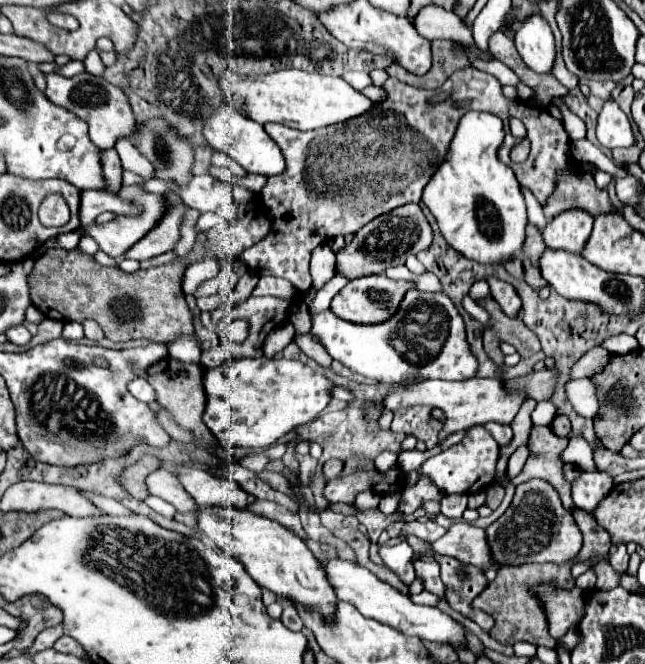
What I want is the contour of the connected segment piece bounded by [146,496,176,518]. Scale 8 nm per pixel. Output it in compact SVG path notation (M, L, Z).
M156 496L146 498L146 504L148 504L154 512L158 512L158 514L162 514L162 516L174 518L174 514L176 514L176 508L174 508L170 502L166 502L166 500L162 500L162 498L156 498Z

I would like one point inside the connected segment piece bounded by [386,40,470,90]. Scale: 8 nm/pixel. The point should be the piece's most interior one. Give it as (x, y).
(448, 56)

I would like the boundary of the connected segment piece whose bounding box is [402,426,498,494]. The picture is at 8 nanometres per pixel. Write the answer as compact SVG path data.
M474 426L464 436L464 440L460 440L456 446L448 448L442 454L436 454L436 456L428 458L420 468L416 468L412 472L406 472L404 474L406 482L402 484L402 488L404 490L412 488L422 476L426 476L444 494L452 494L452 492L470 494L470 492L476 492L476 490L486 488L490 484L492 474L494 474L494 466L496 466L496 458L498 458L498 444L496 444L496 440L482 426Z

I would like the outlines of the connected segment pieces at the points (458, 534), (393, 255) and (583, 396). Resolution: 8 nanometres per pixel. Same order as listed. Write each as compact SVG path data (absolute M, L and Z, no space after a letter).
M468 522L452 524L450 530L432 544L432 550L478 568L494 568L494 562L490 562L490 546L486 546L486 532Z
M418 204L400 206L398 210L390 210L390 214L380 214L378 218L370 220L352 240L346 244L346 250L338 250L336 254L336 274L344 274L346 278L354 280L358 276L368 274L382 274L390 266L400 266L406 262L406 256L418 254L426 250L432 242L432 228L422 214Z
M588 378L566 382L566 396L568 396L572 408L580 416L592 418L596 414L596 410L598 410L596 390L594 390L594 386L592 386L592 382Z

